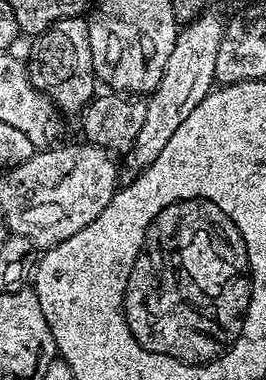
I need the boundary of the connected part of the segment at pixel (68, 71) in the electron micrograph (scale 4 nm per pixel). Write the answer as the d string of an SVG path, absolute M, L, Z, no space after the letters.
M66 17L45 31L34 34L31 50L25 56L27 77L39 93L46 93L60 114L82 114L92 97L96 96L97 78L93 67L93 51L89 47L88 18Z

